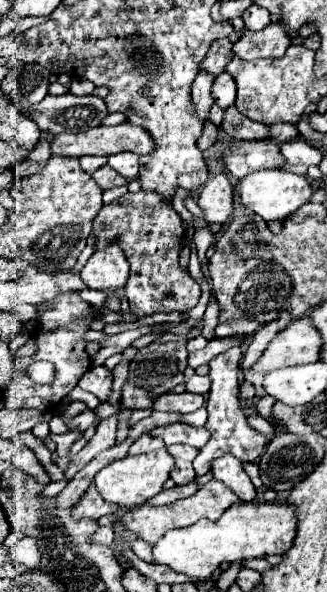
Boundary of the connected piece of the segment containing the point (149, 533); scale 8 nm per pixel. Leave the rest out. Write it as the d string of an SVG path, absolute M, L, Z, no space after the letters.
M212 478L210 482L206 482L194 496L188 496L184 500L178 500L172 504L166 504L166 506L158 506L158 508L152 508L152 506L138 506L130 512L126 512L126 516L122 518L122 522L132 530L136 532L138 538L144 538L148 544L154 544L158 538L162 538L162 534L170 528L182 528L182 526L190 526L194 524L196 520L200 518L210 518L210 520L216 520L222 516L222 512L226 508L230 508L232 504L238 504L240 498L228 490L220 480Z

